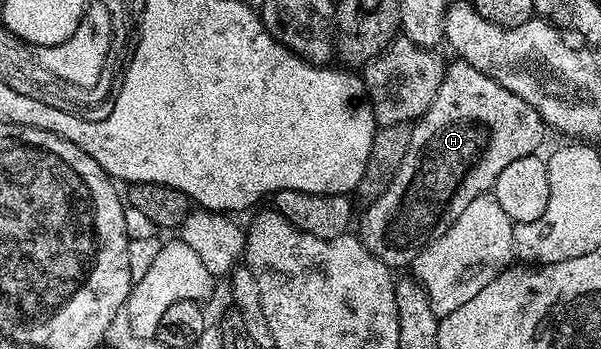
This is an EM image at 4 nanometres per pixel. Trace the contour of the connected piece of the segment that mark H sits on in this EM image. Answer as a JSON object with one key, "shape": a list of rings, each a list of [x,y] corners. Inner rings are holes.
{"shape":[[[454,59],[454,62],[451,63],[450,61],[446,65],[443,85],[440,87],[435,101],[428,107],[426,113],[417,119],[412,130],[413,133],[411,135],[411,142],[408,143],[407,154],[404,155],[403,162],[400,163],[395,178],[392,179],[391,185],[375,202],[365,206],[364,212],[366,214],[362,217],[362,230],[360,230],[362,245],[368,247],[368,251],[372,251],[372,255],[376,255],[376,259],[380,259],[394,271],[398,271],[401,265],[409,266],[416,260],[418,254],[430,244],[435,234],[448,231],[448,227],[452,227],[452,223],[456,223],[456,219],[460,219],[460,214],[464,212],[464,207],[468,207],[468,203],[472,203],[472,199],[487,196],[493,190],[497,176],[500,175],[504,167],[518,159],[524,158],[524,156],[537,154],[541,150],[542,140],[545,139],[546,133],[548,133],[548,126],[542,121],[540,114],[526,103],[524,99],[520,99],[520,96],[512,95],[512,91],[508,91],[508,88],[501,86],[496,79],[481,73],[476,67],[469,65],[468,62]]]}

